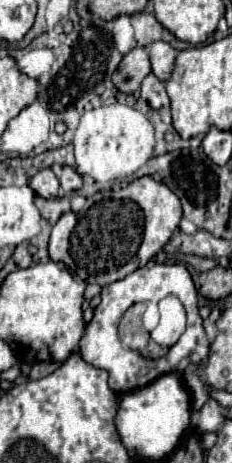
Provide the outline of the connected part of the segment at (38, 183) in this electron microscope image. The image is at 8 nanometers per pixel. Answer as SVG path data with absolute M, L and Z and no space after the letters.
M44 168L30 180L30 188L42 198L56 198L60 190L60 182L50 168Z

